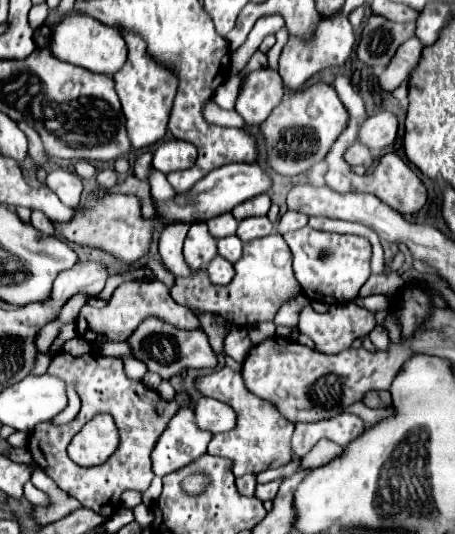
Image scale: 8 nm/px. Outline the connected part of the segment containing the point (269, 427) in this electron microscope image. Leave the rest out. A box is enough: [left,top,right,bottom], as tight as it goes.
[197,366,293,478]

